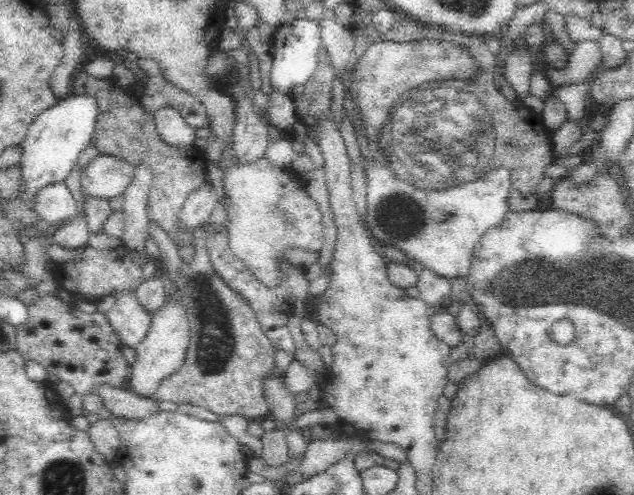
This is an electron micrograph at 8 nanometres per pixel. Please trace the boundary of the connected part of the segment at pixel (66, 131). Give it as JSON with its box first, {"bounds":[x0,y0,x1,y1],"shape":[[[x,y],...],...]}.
{"bounds":[19,92,97,210],"shape":[[[69,92],[65,98],[59,98],[59,104],[51,110],[43,112],[33,126],[29,128],[25,140],[21,142],[23,148],[23,160],[19,162],[21,170],[21,188],[19,188],[19,200],[25,202],[31,210],[35,204],[35,198],[41,188],[67,182],[69,172],[75,168],[81,152],[91,146],[91,134],[95,130],[97,120],[97,104],[91,96],[75,96]]]}

